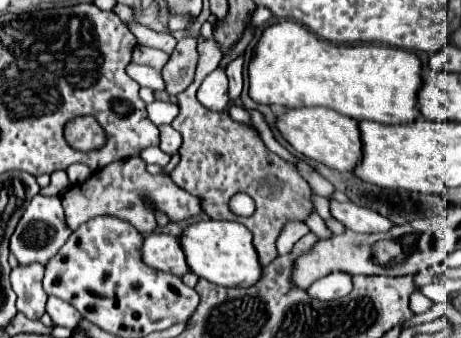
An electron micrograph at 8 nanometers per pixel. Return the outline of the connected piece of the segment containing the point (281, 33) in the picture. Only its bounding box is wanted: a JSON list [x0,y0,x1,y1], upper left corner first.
[249,21,421,123]

